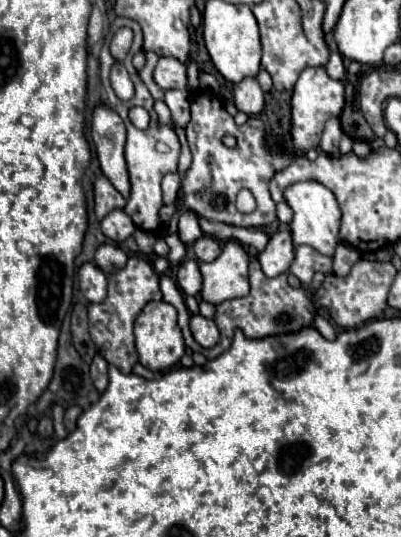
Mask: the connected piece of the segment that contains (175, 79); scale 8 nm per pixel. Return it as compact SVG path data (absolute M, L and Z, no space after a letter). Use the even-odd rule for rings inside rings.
M161 57L155 67L155 81L165 91L167 89L185 89L187 87L185 63L181 63L173 57Z

